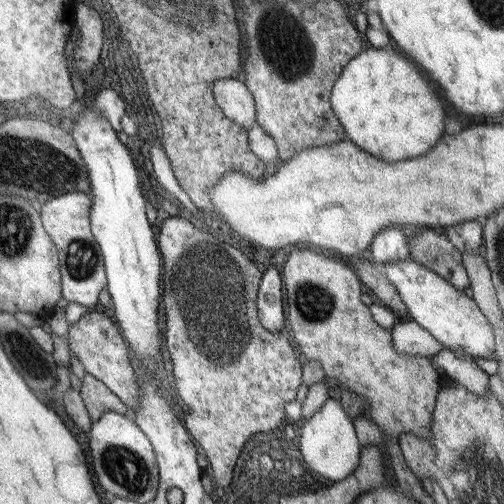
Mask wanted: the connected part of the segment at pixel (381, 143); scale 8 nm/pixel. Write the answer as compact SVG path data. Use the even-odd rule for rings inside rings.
M366 49L353 58L333 84L330 105L342 123L346 136L364 151L388 162L400 162L426 154L444 133L444 100L434 81L424 77L414 61L393 49Z

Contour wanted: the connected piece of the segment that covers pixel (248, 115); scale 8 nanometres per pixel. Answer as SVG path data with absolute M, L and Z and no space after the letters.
M225 78L214 81L214 98L224 116L250 130L257 122L253 94L241 78Z

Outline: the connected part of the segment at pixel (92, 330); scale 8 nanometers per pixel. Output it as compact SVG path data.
M91 310L78 322L69 325L68 344L72 354L80 360L86 373L102 382L130 410L140 405L139 386L134 368L128 357L128 350L116 322L104 310Z

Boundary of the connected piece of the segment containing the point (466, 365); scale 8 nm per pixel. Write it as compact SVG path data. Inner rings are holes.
M444 348L434 359L431 358L431 362L436 372L441 371L440 375L447 375L470 393L483 398L489 390L489 375L477 366L475 359L470 356L458 358L453 350Z

